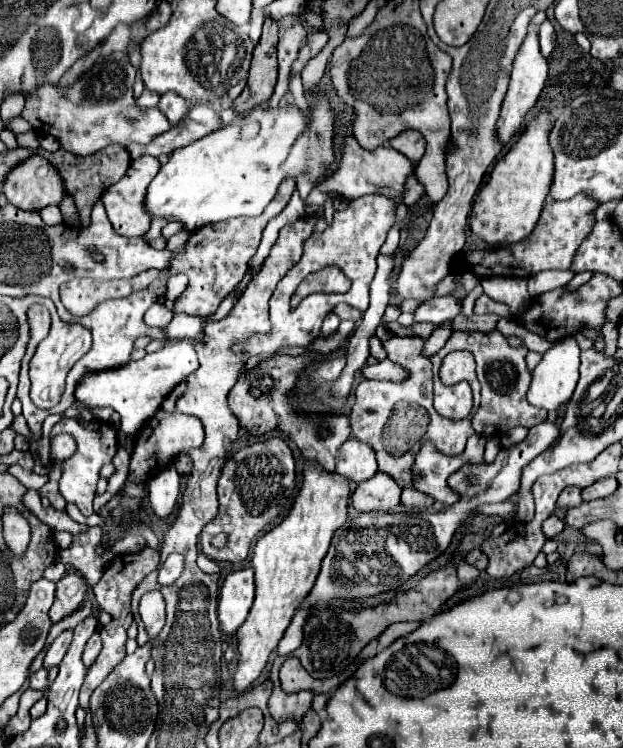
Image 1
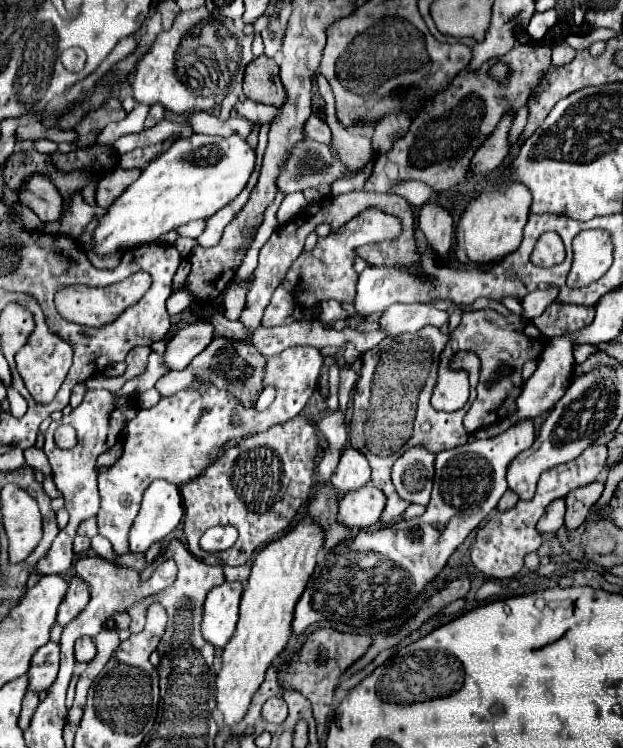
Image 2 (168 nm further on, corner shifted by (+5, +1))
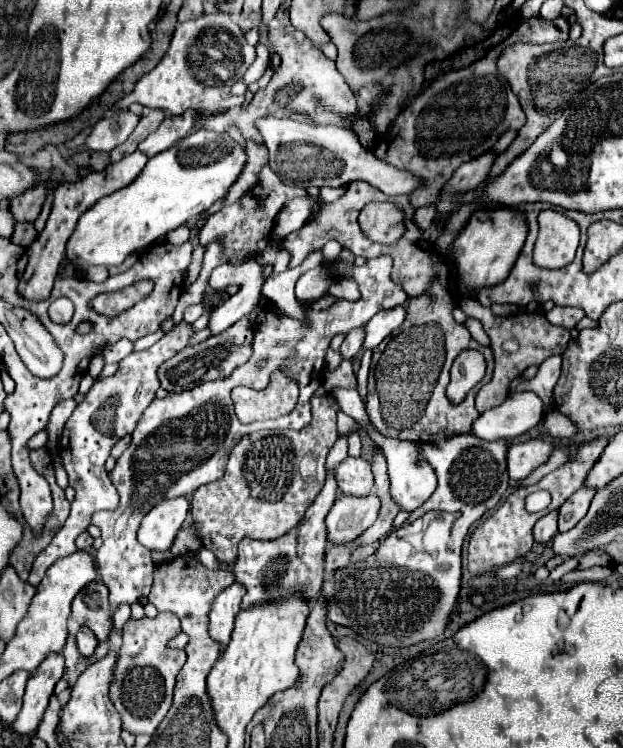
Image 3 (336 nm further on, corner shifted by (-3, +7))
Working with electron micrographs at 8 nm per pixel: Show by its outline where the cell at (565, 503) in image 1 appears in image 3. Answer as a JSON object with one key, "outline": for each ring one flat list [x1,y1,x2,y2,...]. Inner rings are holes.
{"outline":[[552,510,536,522,536,526,534,526,536,542,550,542,554,538,554,534,558,532,556,528,558,528,558,510]]}

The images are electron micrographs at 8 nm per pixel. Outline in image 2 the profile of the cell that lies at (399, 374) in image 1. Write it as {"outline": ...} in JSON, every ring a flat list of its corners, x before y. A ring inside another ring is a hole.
{"outline":[[340,368,340,384,338,384,338,402,339,408,346,415,346,410,348,408,348,402,350,400,350,392,354,388,358,380,358,374,350,368]]}

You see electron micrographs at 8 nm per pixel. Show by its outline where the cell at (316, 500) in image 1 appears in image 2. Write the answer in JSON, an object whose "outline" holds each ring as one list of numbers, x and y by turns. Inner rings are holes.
{"outline":[[310,520,310,522,300,522,292,532,286,536,270,542,268,546,260,548,252,560,252,574,244,586,242,600,240,600,240,618,238,618,238,628,232,636,232,640,224,646,222,650,222,668,216,674,216,706,224,716,224,724,228,728,234,728,244,714,248,712,248,706,252,702,252,696,260,688,266,670,270,668,272,660,286,648,290,636,292,636,292,620,294,620,294,606,300,600,312,572,316,566,316,556,322,548,322,530]]}

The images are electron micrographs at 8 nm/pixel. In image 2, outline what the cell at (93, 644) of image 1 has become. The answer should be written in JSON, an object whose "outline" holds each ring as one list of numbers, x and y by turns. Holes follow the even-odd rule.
{"outline":[[80,638,76,642,76,648,74,648,74,656,76,656,76,662,90,662,96,654,96,646,92,642,92,638]]}

